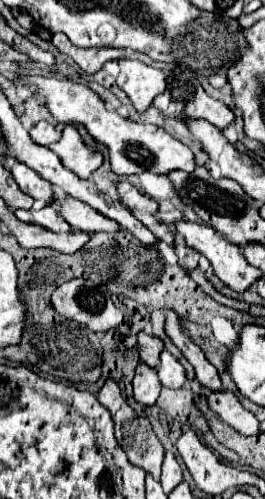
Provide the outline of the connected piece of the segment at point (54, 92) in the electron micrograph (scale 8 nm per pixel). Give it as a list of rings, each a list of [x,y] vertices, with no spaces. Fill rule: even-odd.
[[[28,76],[28,84],[36,88],[38,100],[46,102],[50,114],[64,124],[84,124],[86,130],[102,144],[110,148],[110,164],[112,172],[116,174],[140,174],[140,172],[156,172],[168,174],[172,170],[194,172],[196,162],[192,150],[172,138],[168,132],[154,124],[138,124],[130,118],[122,118],[118,112],[106,110],[104,102],[96,92],[92,92],[84,84],[76,84],[74,80],[58,80],[58,78],[42,78],[42,76]]]

